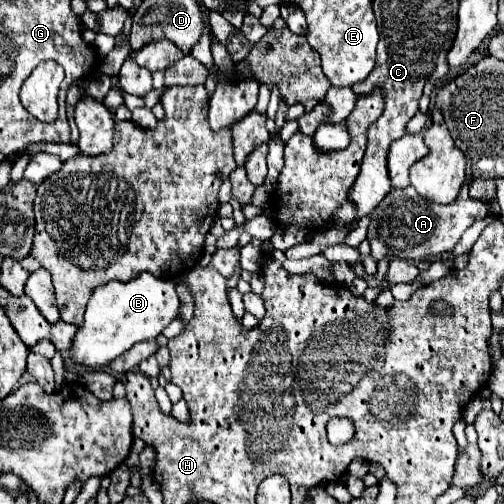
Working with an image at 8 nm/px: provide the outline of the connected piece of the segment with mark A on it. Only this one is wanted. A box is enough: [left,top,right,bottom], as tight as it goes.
[368,187,492,261]

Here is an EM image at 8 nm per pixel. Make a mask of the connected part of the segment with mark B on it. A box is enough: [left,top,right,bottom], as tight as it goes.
[70,273,180,369]

